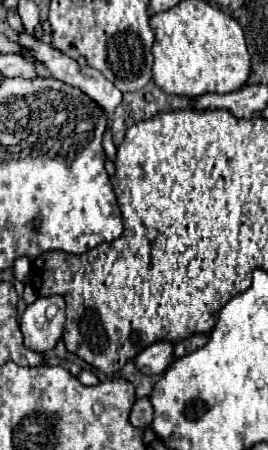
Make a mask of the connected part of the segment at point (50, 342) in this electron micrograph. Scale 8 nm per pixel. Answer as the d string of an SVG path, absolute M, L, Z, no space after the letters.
M39 297L27 305L21 317L21 333L25 345L37 353L45 353L61 339L66 306L63 297Z

